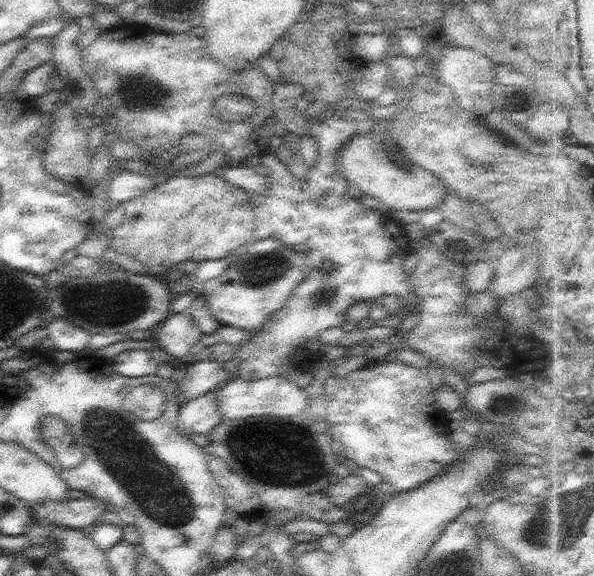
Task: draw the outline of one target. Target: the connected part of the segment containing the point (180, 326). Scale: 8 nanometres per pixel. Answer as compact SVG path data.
M189 309L180 313L171 313L163 321L163 327L157 335L157 346L172 358L184 358L200 340L202 331Z

